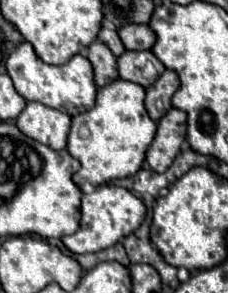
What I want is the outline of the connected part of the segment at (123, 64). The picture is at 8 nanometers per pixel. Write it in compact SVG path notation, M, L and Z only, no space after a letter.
M125 51L119 57L119 77L133 81L133 83L139 83L143 87L149 87L151 81L141 75L141 67L145 67L147 61L151 61L159 73L165 71L165 65L151 51Z

